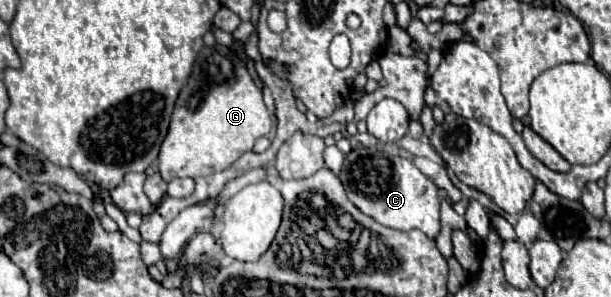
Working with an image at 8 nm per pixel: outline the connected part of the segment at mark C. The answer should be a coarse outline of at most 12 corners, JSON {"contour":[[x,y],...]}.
{"contour":[[378,147],[344,157],[348,199],[398,231],[440,233],[438,187]]}

